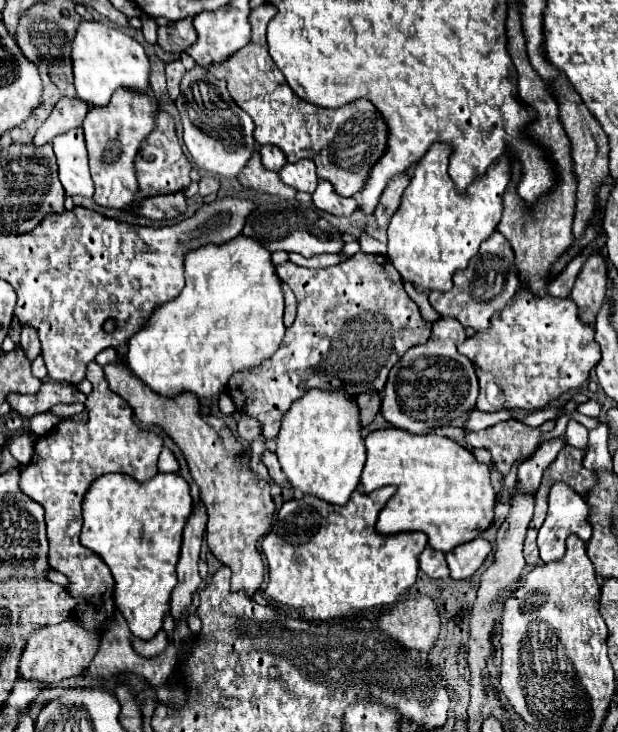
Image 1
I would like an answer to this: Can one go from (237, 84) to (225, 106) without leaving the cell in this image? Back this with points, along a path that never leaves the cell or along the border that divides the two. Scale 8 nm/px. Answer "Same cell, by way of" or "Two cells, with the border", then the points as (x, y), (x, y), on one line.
Two cells, with the border (212, 73), (216, 78), (224, 79), (227, 82), (228, 92), (234, 99), (234, 102), (237, 102), (242, 107), (242, 110), (251, 117)

